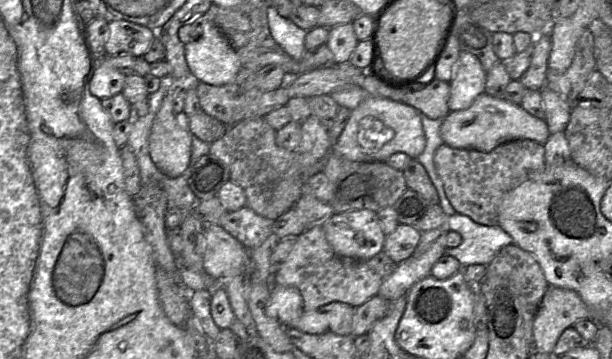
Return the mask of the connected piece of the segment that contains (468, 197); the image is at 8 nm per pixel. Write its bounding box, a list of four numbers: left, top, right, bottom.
[434,139,546,226]

